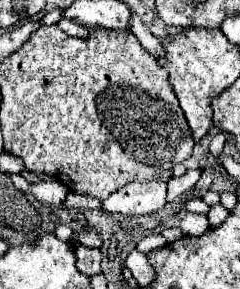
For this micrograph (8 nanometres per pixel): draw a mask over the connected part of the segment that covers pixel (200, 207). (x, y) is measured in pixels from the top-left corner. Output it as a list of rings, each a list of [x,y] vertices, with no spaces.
[[[194,197],[194,199],[190,199],[190,201],[186,203],[186,209],[188,209],[188,211],[192,211],[192,213],[206,215],[206,213],[210,211],[210,205],[206,205],[202,197]]]

